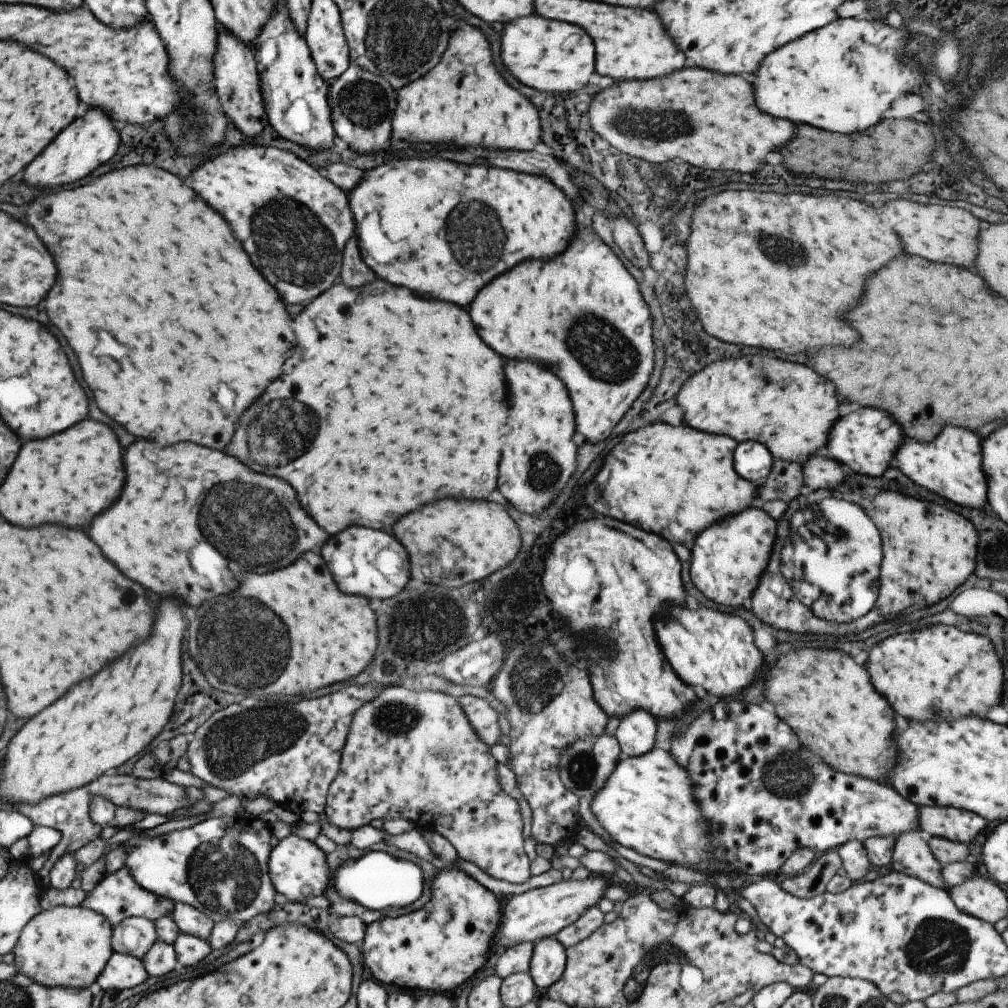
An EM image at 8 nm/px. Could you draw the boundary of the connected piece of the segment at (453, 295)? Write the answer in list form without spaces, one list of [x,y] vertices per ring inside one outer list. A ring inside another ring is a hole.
[[[439,158],[395,160],[395,164],[390,162],[372,168],[347,193],[347,200],[355,222],[356,245],[361,260],[372,272],[395,286],[409,288],[417,296],[439,298],[461,306],[467,306],[483,284],[513,264],[559,254],[573,234],[572,203],[547,178],[489,166],[457,164]],[[449,234],[453,234],[453,246],[449,246]],[[449,272],[459,276],[449,278]]]

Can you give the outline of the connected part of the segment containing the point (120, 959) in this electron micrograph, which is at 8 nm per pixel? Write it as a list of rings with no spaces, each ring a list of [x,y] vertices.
[[[112,951],[95,983],[105,992],[119,992],[136,987],[147,980],[147,976],[141,960],[133,958],[130,954]]]

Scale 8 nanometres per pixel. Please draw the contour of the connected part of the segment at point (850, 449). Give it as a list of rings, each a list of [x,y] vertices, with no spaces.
[[[859,408],[837,418],[837,422],[831,426],[825,444],[825,455],[837,463],[849,466],[857,474],[879,476],[883,470],[894,465],[895,454],[904,440],[901,428],[888,413],[875,408]]]

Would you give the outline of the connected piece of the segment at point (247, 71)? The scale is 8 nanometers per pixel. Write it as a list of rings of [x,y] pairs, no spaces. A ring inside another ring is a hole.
[[[219,28],[217,38],[215,38],[213,86],[215,86],[215,93],[224,114],[243,136],[253,138],[263,132],[263,128],[268,125],[268,120],[263,102],[261,102],[259,76],[251,48],[247,44],[243,44],[241,40],[237,40],[235,36],[231,36],[225,28]]]

